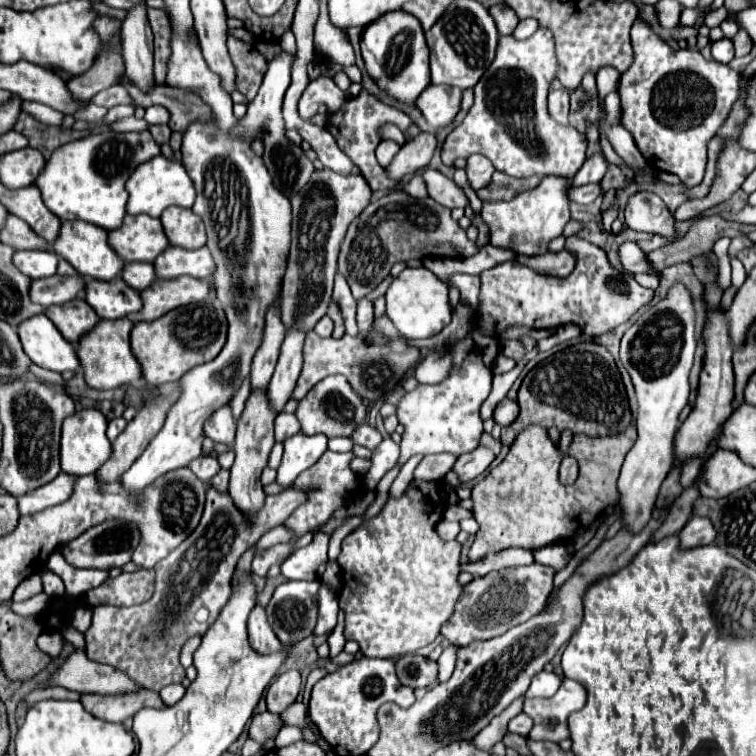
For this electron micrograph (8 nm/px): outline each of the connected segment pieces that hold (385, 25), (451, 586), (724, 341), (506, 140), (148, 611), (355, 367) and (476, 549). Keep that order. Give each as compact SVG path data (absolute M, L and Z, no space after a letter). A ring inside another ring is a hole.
M389 11L375 23L367 25L361 35L361 55L365 69L381 91L395 97L401 103L415 105L417 97L429 87L429 49L421 23L405 11Z
M411 481L411 485L407 487L405 495L401 499L389 499L385 503L385 507L381 509L381 513L373 519L369 519L365 525L361 525L359 529L351 531L345 539L343 539L343 549L341 555L337 559L337 563L341 565L341 583L343 589L339 591L339 605L345 611L345 639L353 639L359 643L361 653L365 657L399 657L399 655L407 655L417 651L419 647L429 645L437 635L439 629L443 625L443 621L447 621L453 613L453 605L461 593L461 585L457 583L457 575L459 575L459 553L461 553L461 543L457 541L441 541L435 525L441 521L443 517L443 509L445 509L445 501L441 497L441 489L437 483L425 483L425 481Z
M707 307L707 325L705 325L705 365L703 365L703 371L701 371L701 379L699 379L699 395L695 399L695 407L691 411L691 415L683 421L683 425L679 427L679 433L675 437L675 455L679 461L675 463L683 463L683 459L687 457L703 457L705 455L705 449L707 445L713 441L713 437L717 435L719 427L725 423L725 419L733 413L733 367L731 367L731 343L729 343L729 333L727 333L727 319L725 315L721 313L721 309L709 309Z
M539 27L529 39L515 37L499 37L499 47L491 67L483 73L479 83L475 85L475 103L463 125L455 127L441 149L441 159L447 167L453 167L457 157L467 159L473 153L485 155L497 171L503 171L511 177L531 177L531 175L567 175L573 177L585 161L587 141L573 125L561 125L551 119L547 111L547 93L549 85L555 79L555 71L559 69L555 59L555 39L547 27Z
M209 485L205 511L203 511L203 517L201 517L201 523L197 525L197 529L187 537L187 541L183 541L175 551L171 551L163 561L159 561L155 565L157 579L155 579L153 597L149 601L145 601L141 605L133 605L133 607L97 605L93 609L93 623L85 631L87 657L91 661L117 667L119 671L127 673L127 677L133 679L139 687L145 687L151 691L161 691L165 685L181 683L185 679L185 669L179 661L181 649L189 637L203 635L211 627L211 623L215 623L221 607L231 597L231 575L235 571L239 557L251 545L255 545L261 539L261 535L265 535L273 527L283 525L287 515L291 515L291 511L295 511L295 507L299 507L303 501L305 501L303 491L291 487L291 489L285 489L277 495L267 495L263 507L255 515L247 515L239 507L235 507L229 491L217 491L217 487ZM201 607L209 611L207 619L203 623L197 621L197 617L195 617Z
M387 317L377 319L373 323L371 331L359 333L357 337L343 335L341 339L333 339L333 337L321 339L315 331L309 331L307 337L305 337L305 349L303 349L303 357L305 357L303 371L301 371L301 375L297 379L297 385L295 385L291 397L293 399L303 399L313 385L317 385L321 379L329 377L329 375L337 375L337 373L339 375L345 375L347 381L349 381L349 385L353 387L353 391L359 397L369 399L369 401L377 401L383 395L387 395L391 389L395 389L399 385L401 377L415 367L415 363L421 359L421 355L419 355L417 349L405 345L405 337L401 337L395 331L393 323ZM373 329L379 329L391 341L385 347L371 345L369 343L369 333Z
M527 425L515 437L507 457L471 489L473 517L479 523L479 531L469 549L469 563L481 561L487 553L511 547L535 551L555 543L569 545L581 531L587 531L609 505L619 501L619 469L635 439L635 425L607 437L575 435L567 455L577 459L579 477L573 485L565 487L557 477L559 463L565 457L563 449L551 441L543 427Z

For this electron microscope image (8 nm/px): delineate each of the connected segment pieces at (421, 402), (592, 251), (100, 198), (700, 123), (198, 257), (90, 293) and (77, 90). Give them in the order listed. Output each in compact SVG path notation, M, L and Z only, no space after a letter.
M473 329L467 337L449 347L453 365L449 375L437 385L417 385L405 393L397 405L397 419L405 427L401 439L401 457L397 465L403 465L413 455L429 455L451 451L463 455L479 445L483 433L483 421L479 407L491 393L493 363L499 355L499 339L485 335L481 329Z
M573 235L567 237L565 249L575 255L577 263L571 275L563 279L535 275L529 267L523 267L515 261L505 261L495 265L493 269L483 271L479 297L479 323L483 325L483 331L495 331L495 335L501 335L505 327L515 323L533 329L551 329L561 327L565 323L573 323L587 335L601 335L625 323L633 313L637 313L653 299L653 291L641 287L633 277L619 277L623 289L613 289L609 281L613 279L613 275L609 273L607 255L593 243Z
M109 129L59 147L47 161L45 171L41 171L35 185L43 195L43 203L61 221L81 219L107 231L119 229L127 215L127 179L141 163L159 153L161 149L149 131L117 133Z
M643 21L633 23L631 45L633 65L619 81L623 127L631 131L639 151L649 151L651 167L675 173L683 185L695 187L705 173L707 141L723 127L739 97L741 75L729 65L707 61L699 51L673 51Z
M167 247L159 259L155 259L155 271L161 279L175 279L181 275L191 275L197 279L211 279L215 273L215 259L207 247L183 249Z
M121 277L111 281L87 281L85 301L95 307L101 319L123 319L143 307L139 291L129 287Z
M117 37L111 43L109 51L99 55L97 61L93 63L93 67L87 73L83 73L79 77L73 77L67 83L67 89L77 101L87 103L99 91L115 85L121 79L123 73L125 71L123 71L123 57L121 57L121 39Z

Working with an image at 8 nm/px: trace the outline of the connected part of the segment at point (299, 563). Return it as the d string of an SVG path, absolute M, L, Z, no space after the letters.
M315 533L309 545L297 549L289 559L281 563L281 575L285 579L319 581L327 565L327 543L329 535Z

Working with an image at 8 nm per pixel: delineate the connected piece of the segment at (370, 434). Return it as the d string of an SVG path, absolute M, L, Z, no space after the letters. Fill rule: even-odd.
M361 423L361 425L353 431L351 439L353 439L357 445L363 445L363 447L367 447L367 449L375 449L375 447L381 443L381 433L379 433L375 427L371 427L371 425L367 425L367 423Z

